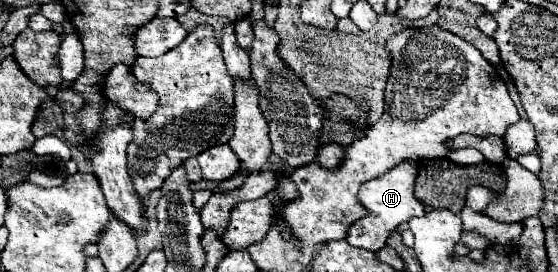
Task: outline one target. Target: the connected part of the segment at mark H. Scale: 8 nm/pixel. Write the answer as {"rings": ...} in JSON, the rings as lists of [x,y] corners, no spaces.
{"rings":[[[403,161],[397,167],[393,167],[389,173],[385,173],[383,177],[363,183],[359,189],[359,201],[363,203],[363,207],[369,209],[369,215],[361,217],[349,227],[347,241],[353,247],[379,251],[385,245],[389,233],[395,231],[403,221],[409,221],[411,217],[425,213],[425,205],[415,197],[415,163]]]}

